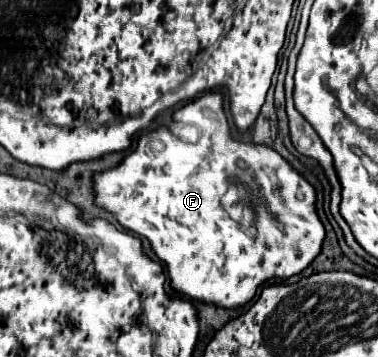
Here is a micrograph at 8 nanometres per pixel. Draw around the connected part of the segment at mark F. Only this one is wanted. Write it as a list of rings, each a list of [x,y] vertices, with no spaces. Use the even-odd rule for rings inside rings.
[[[205,93],[176,109],[169,129],[161,127],[139,137],[137,151],[131,151],[121,165],[95,175],[95,197],[97,205],[111,211],[125,229],[151,241],[155,255],[167,265],[171,287],[175,291],[189,299],[215,303],[219,307],[241,307],[255,295],[263,281],[297,275],[319,255],[325,229],[315,211],[313,187],[273,149],[233,141],[223,111],[223,97],[219,93]],[[239,167],[253,175],[265,201],[265,211],[251,223],[233,221],[219,205],[219,199],[229,189],[229,173],[235,173]]]

